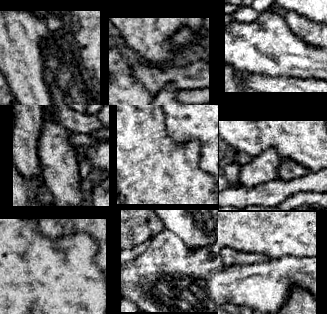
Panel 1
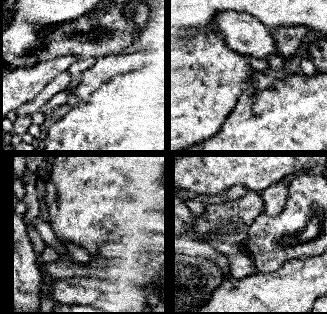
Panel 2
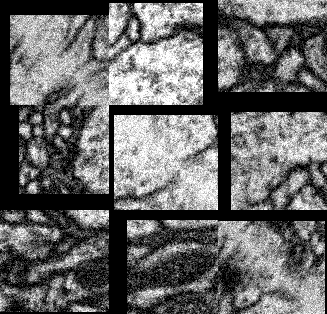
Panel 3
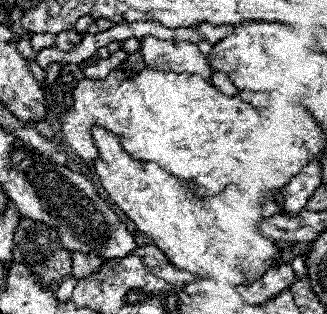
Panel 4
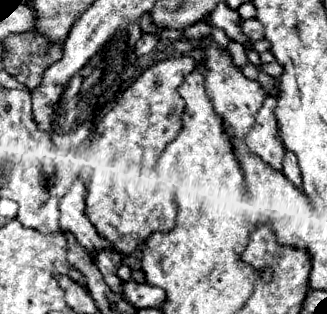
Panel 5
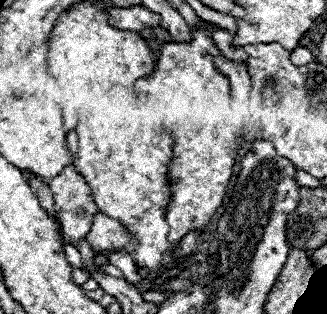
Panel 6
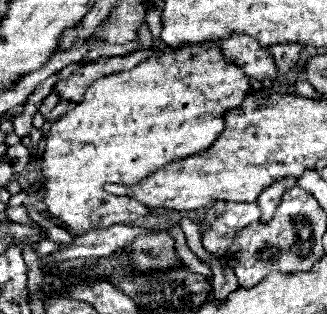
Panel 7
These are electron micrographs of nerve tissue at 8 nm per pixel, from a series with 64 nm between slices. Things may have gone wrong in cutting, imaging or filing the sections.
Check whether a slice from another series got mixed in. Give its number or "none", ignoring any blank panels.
none

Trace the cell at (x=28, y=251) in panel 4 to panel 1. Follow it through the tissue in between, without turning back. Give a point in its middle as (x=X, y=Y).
(x=128, y=225)

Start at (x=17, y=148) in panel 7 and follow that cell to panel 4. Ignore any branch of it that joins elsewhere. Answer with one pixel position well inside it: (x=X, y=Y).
(x=65, y=42)

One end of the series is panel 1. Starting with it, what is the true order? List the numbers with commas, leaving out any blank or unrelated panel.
1, 5, 6, 4, 3, 7, 2

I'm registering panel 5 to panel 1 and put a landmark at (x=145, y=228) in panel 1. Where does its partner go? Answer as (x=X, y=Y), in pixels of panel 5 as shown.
(x=20, y=72)

